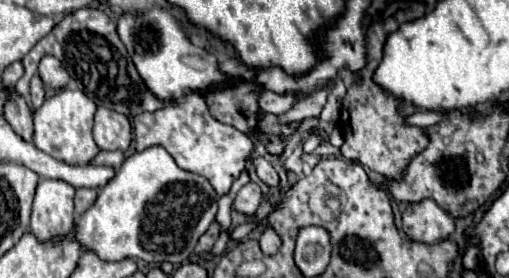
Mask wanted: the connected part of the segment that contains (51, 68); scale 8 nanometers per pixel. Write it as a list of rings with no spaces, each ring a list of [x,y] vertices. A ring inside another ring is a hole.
[[[44,56],[40,60],[40,66],[38,66],[38,74],[42,78],[42,82],[54,90],[62,90],[68,86],[70,82],[70,76],[66,72],[66,68],[62,66],[62,62],[54,56]]]

